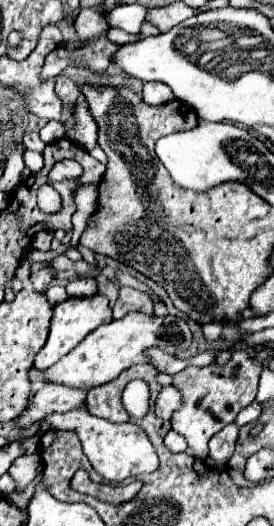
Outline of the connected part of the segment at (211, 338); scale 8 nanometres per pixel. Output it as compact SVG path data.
M209 322L203 326L203 332L205 332L205 340L207 342L217 342L221 338L221 330L223 330L223 324L221 322Z

